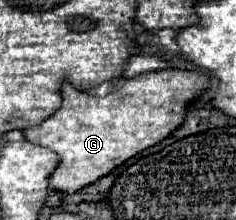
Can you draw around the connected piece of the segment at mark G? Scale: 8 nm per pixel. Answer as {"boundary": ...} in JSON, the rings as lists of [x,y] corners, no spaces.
{"boundary":[[[160,70],[140,74],[126,80],[120,88],[104,98],[90,92],[78,92],[68,82],[62,86],[64,102],[52,118],[40,126],[24,130],[26,140],[44,146],[60,154],[58,172],[50,176],[50,186],[74,194],[102,176],[108,176],[114,168],[134,158],[142,150],[160,144],[168,138],[186,118],[188,106],[210,88],[210,76],[190,70]]]}

